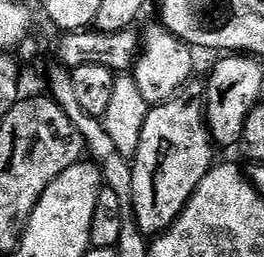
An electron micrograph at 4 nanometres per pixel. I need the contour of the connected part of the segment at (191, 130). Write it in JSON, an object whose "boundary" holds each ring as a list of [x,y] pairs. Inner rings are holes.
{"boundary":[[[191,81],[186,83],[180,90],[174,92],[173,95],[163,98],[162,103],[159,105],[151,106],[148,117],[144,121],[144,133],[140,133],[140,149],[132,156],[132,163],[134,163],[134,172],[130,175],[130,195],[128,191],[128,203],[132,208],[132,219],[138,222],[138,227],[143,231],[144,234],[150,235],[149,237],[157,236],[159,233],[166,230],[175,223],[175,221],[180,217],[182,210],[188,205],[188,201],[192,197],[192,193],[196,193],[196,189],[200,185],[200,181],[204,181],[204,177],[209,173],[212,164],[215,162],[216,156],[214,156],[214,151],[216,152],[215,144],[210,138],[210,130],[206,127],[206,113],[204,110],[204,96],[206,93],[205,82]]]}

